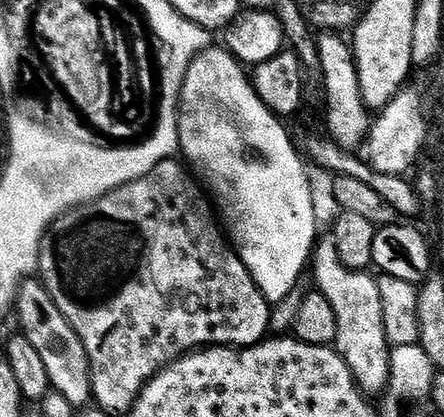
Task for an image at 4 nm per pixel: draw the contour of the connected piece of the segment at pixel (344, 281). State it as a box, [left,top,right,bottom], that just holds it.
[310,242,392,395]

